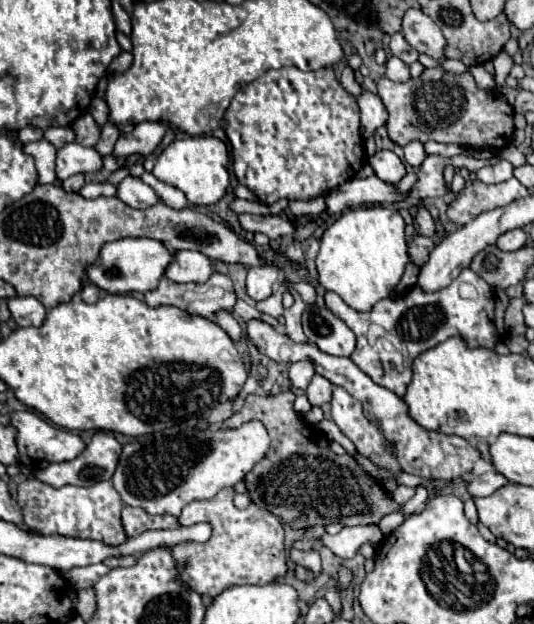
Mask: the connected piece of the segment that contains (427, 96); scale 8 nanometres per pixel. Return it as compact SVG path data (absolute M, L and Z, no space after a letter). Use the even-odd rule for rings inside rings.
M427 68L419 78L411 78L405 84L397 84L383 76L377 82L377 90L389 112L387 118L389 138L399 146L409 144L411 140L419 142L435 140L459 144L469 150L477 148L501 150L511 144L515 132L513 108L495 92L479 90L469 72L455 76L441 68Z

